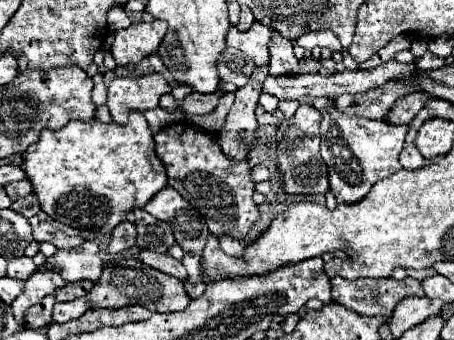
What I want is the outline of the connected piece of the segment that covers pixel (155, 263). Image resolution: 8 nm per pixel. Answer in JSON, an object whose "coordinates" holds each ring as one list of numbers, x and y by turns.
{"coordinates":[[142,250,140,260,146,266,150,266,154,270,160,270,160,272,164,272,168,276,174,276,174,278,178,278,182,282,188,280,188,274,186,274,186,268,182,266,182,262,174,260,170,254,158,254,158,252,150,252,150,250]]}

